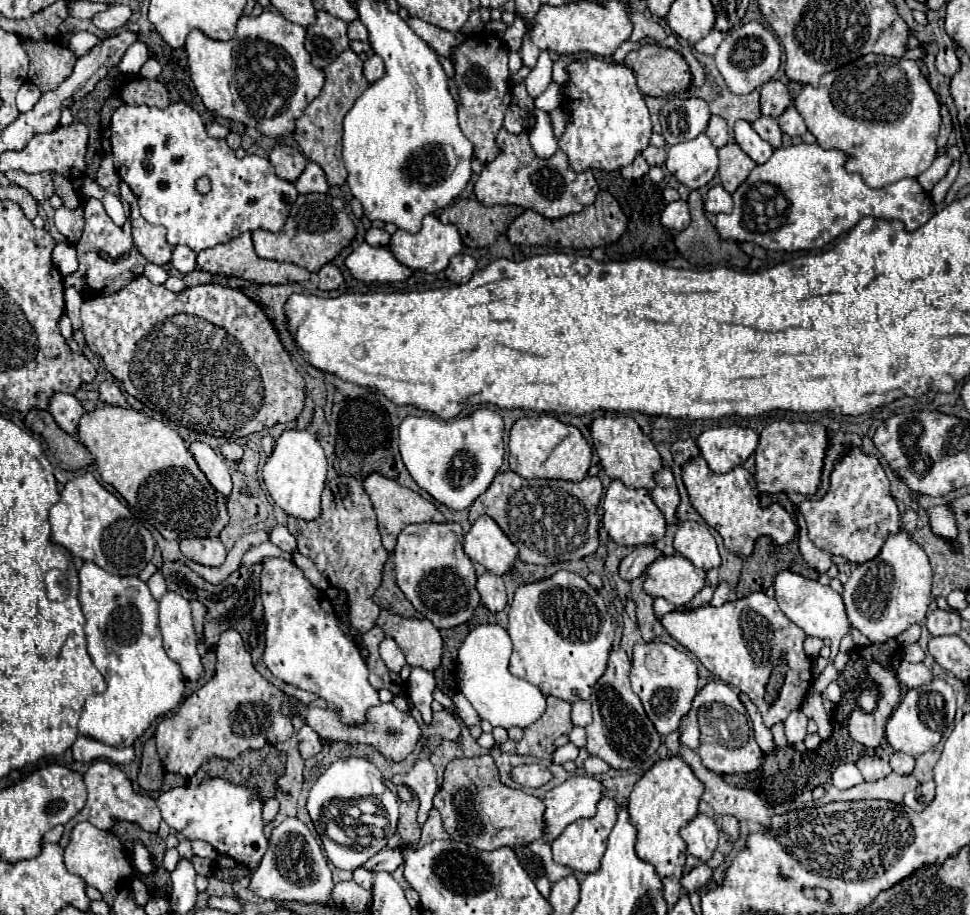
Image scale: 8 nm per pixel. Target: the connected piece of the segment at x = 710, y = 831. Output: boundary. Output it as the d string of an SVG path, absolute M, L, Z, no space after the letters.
M697 814L683 830L681 836L687 844L687 852L695 858L699 858L701 862L707 862L715 848L717 848L717 838L719 838L719 830L717 824L711 816L705 814Z

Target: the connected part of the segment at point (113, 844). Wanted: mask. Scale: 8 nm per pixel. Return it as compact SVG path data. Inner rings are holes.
M79 822L71 832L71 842L65 848L65 866L71 874L81 876L89 886L97 888L101 894L107 894L109 890L117 888L119 880L125 876L131 876L131 866L127 852L119 838L113 832L105 832L95 828L89 822Z

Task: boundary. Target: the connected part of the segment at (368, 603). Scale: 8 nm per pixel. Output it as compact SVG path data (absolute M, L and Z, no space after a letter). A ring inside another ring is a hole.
M337 476L333 480L327 482L323 496L321 496L321 506L323 512L319 518L307 522L295 516L289 516L287 528L289 532L295 536L297 540L297 552L301 552L303 556L307 556L309 560L313 560L313 564L317 566L317 570L333 584L339 588L345 588L349 594L349 620L351 626L355 630L359 630L361 634L371 630L379 618L379 606L371 600L375 588L381 584L381 572L383 572L383 564L387 562L387 550L381 544L381 536L377 530L377 518L373 509L373 504L369 500L369 496L365 494L361 482L357 478L351 476Z

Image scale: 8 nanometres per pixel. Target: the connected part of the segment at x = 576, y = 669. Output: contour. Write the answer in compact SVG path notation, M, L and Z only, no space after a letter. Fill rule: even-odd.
M559 570L555 576L519 586L509 610L509 628L513 640L513 654L509 662L509 672L531 684L535 684L545 696L557 696L569 704L587 700L595 682L605 674L609 652L615 638L613 620L607 612L607 606L597 590L593 590L585 578L569 570Z

